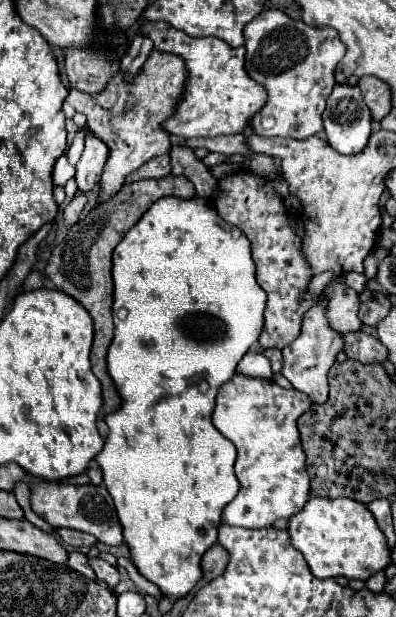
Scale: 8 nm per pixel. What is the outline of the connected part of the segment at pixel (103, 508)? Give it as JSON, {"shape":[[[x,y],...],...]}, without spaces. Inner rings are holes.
{"shape":[[[39,482],[31,486],[31,508],[35,514],[45,518],[55,528],[73,528],[79,532],[93,534],[99,542],[107,546],[125,544],[123,526],[115,512],[115,504],[105,486],[73,486],[73,484],[57,484],[57,482]]]}

